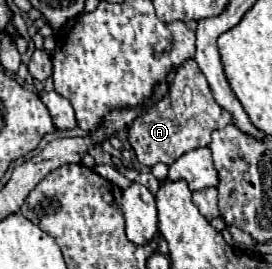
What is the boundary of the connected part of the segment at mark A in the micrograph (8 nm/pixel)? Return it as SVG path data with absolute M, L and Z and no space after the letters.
M187 59L175 73L171 89L165 97L155 101L143 117L137 117L129 127L129 143L135 149L135 155L141 165L153 167L157 163L171 165L183 153L199 147L207 147L211 143L211 131L221 129L233 121L231 113L217 105L207 79L203 77L195 59Z

